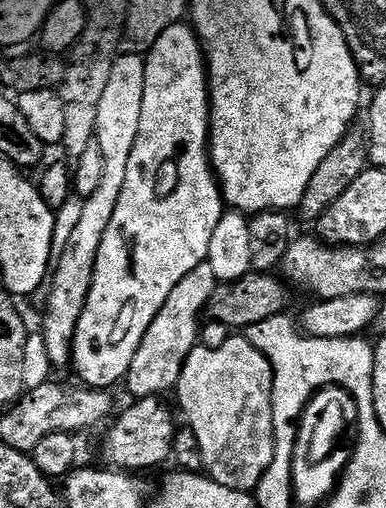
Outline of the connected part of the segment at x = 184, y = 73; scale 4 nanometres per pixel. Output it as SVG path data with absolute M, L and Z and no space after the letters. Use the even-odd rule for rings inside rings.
M187 24L165 28L146 51L145 61L145 100L141 100L141 124L131 154L145 154L145 158L149 158L151 152L161 150L161 144L167 144L165 150L185 148L183 158L191 164L177 168L177 182L181 186L181 174L187 182L195 172L199 190L121 188L121 194L127 194L127 202L117 200L113 220L109 220L109 228L103 233L91 291L71 344L70 361L75 362L78 381L83 384L111 387L126 379L133 356L137 356L137 348L141 348L149 324L153 324L157 312L161 312L165 300L169 300L169 292L173 292L193 268L207 261L207 248L217 226L199 226L199 222L191 226L191 210L199 210L199 192L211 212L217 210L213 198L224 198L209 153L212 119L209 67L198 33ZM131 194L135 194L135 198L147 198L147 194L155 198L155 194L159 194L159 202L151 202L151 206L147 206L147 202L131 202ZM167 194L179 194L179 202L167 206Z

